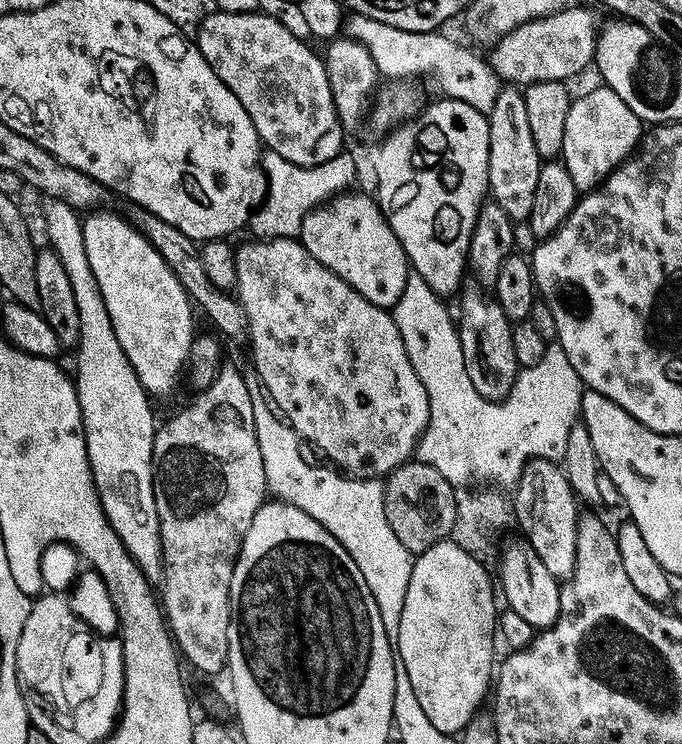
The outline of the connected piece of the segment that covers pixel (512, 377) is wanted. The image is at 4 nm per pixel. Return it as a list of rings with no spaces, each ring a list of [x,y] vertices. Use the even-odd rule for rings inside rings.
[[[465,287],[459,293],[461,296],[458,331],[462,358],[466,362],[466,374],[470,374],[470,382],[474,382],[474,390],[478,390],[478,394],[482,394],[488,400],[502,400],[514,386],[518,371],[512,337],[514,324],[506,318],[496,299],[489,293],[487,296],[483,287],[475,287]]]

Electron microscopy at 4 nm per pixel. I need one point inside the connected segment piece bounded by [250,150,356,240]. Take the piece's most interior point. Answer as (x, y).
(278, 219)

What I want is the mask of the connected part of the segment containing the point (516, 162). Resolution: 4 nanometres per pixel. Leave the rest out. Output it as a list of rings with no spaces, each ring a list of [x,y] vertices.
[[[516,86],[501,87],[492,109],[487,112],[490,130],[490,158],[488,159],[488,190],[491,199],[506,210],[513,222],[527,221],[537,189],[542,158],[530,135],[523,91]]]

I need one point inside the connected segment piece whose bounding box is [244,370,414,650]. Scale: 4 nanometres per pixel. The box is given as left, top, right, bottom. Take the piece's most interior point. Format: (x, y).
(353, 510)

